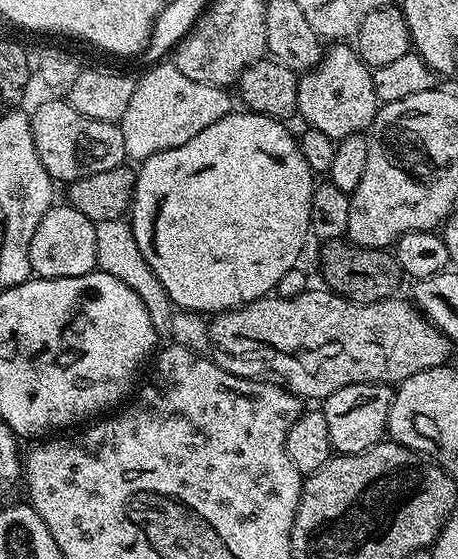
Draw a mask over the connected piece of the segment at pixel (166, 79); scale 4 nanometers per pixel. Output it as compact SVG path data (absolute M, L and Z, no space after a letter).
M173 64L154 66L141 79L135 81L128 112L124 112L121 128L127 159L151 158L156 152L188 144L196 132L204 132L208 124L216 124L225 114L231 113L229 89L188 80Z

